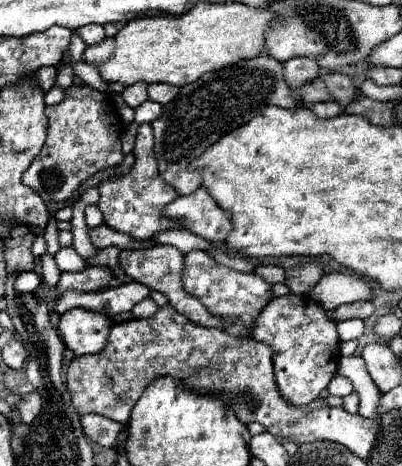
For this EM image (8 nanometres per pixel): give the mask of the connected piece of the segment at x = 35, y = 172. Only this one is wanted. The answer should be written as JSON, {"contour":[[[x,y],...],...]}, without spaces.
{"contour":[[[71,85],[65,95],[67,97],[61,103],[47,107],[47,141],[41,153],[23,173],[23,183],[35,189],[45,203],[69,199],[89,177],[103,169],[117,167],[123,161],[123,127],[117,115],[111,111],[109,95],[87,85]]]}

